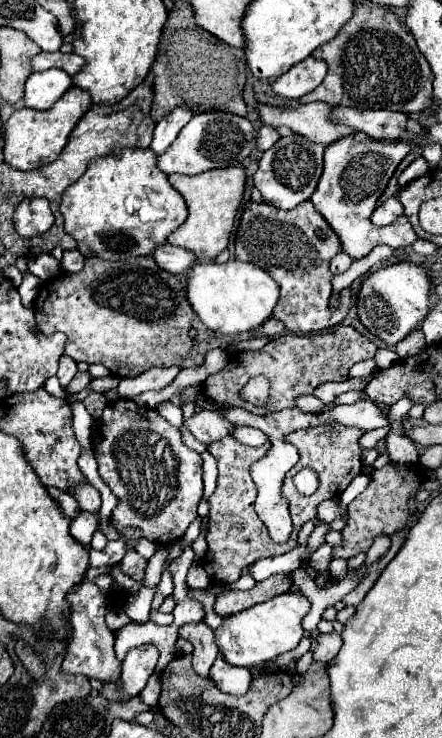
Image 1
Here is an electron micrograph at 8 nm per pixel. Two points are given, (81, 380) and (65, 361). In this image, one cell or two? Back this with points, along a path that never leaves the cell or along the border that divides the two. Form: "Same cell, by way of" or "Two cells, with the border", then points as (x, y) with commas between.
Two cells, with the border (62, 387), (65, 387), (66, 385), (68, 385), (68, 383), (70, 383), (70, 381), (72, 381), (77, 371)

